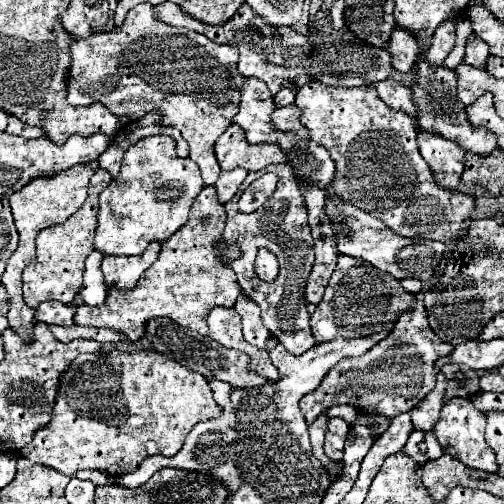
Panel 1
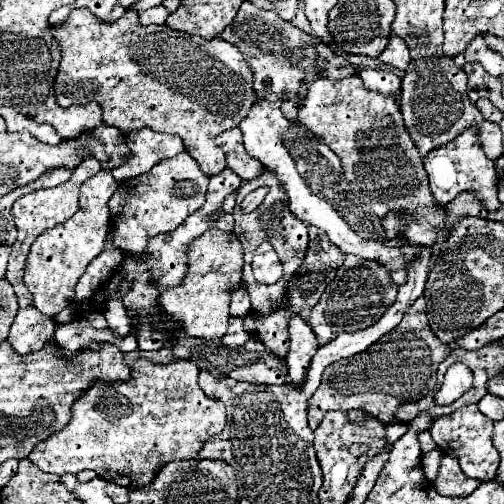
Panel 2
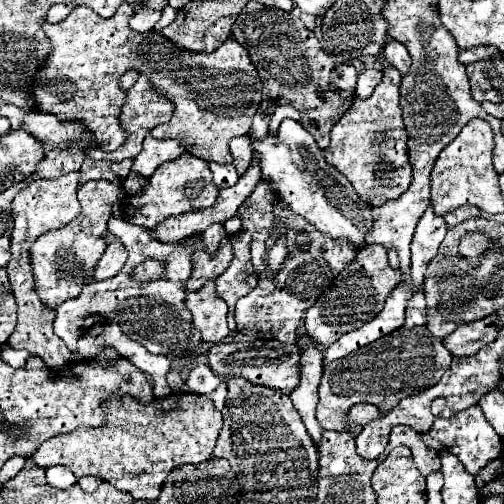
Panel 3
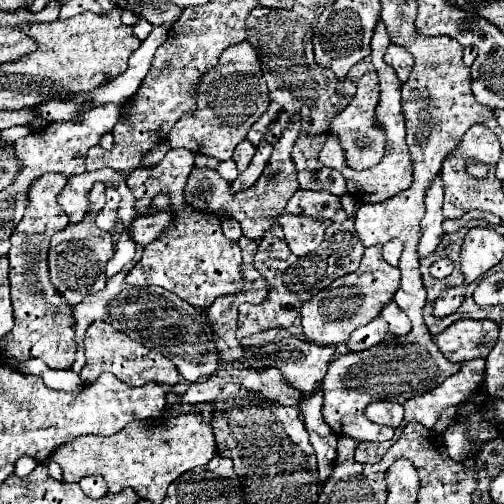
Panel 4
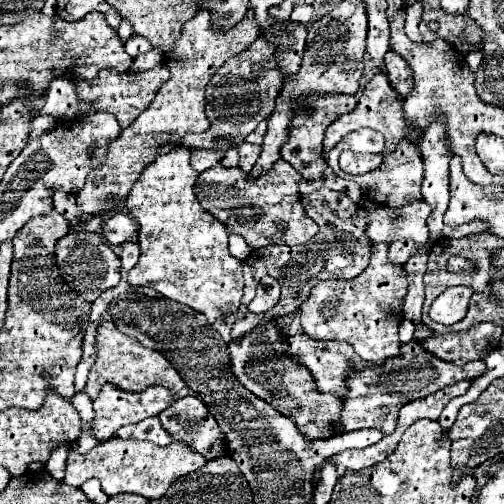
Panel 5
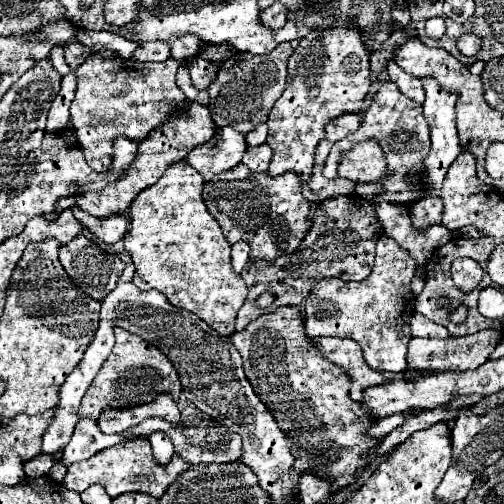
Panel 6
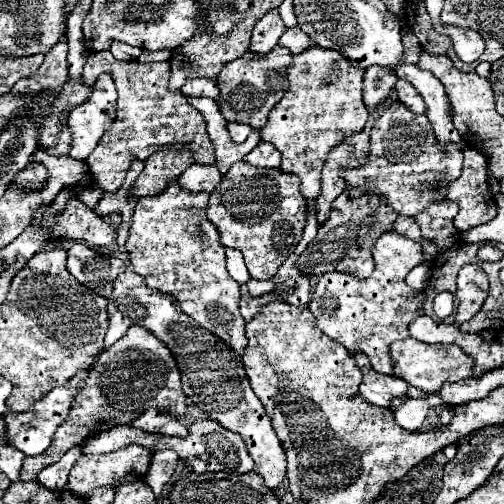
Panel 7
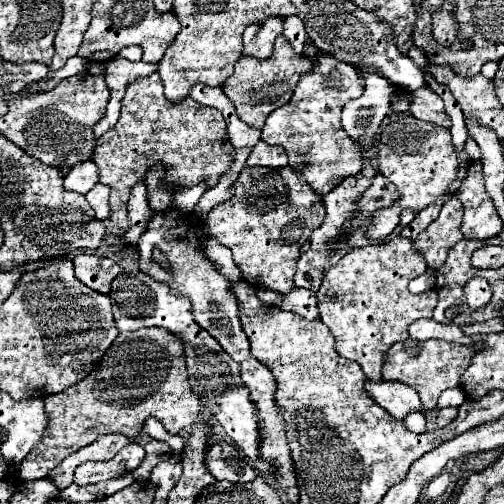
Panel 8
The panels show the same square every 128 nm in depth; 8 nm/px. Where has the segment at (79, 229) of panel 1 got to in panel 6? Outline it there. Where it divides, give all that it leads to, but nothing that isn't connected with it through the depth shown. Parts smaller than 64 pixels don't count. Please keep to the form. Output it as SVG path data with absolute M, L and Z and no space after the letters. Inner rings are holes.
M76 236L60 246L60 262L74 284L84 288L84 292L96 300L104 300L104 296L114 290L126 266L118 256L106 254L86 236Z

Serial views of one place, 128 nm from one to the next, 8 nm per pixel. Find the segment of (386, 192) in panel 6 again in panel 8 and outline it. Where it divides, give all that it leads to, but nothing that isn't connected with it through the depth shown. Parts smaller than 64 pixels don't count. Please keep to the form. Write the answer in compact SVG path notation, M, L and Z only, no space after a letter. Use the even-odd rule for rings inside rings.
M404 116L382 128L382 134L378 136L378 164L380 172L402 194L396 204L400 212L404 208L424 210L428 204L442 198L458 171L458 158L450 140L450 130L432 122L416 120L414 116Z

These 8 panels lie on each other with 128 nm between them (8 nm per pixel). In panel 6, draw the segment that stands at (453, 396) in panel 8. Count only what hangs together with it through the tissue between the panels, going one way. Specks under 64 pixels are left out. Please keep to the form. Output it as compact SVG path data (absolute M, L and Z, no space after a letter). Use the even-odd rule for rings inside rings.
M414 408L412 410L408 410L408 412L402 412L402 414L392 414L390 418L384 418L384 420L380 420L380 422L376 422L376 426L372 428L372 436L384 436L384 434L388 434L388 432L392 432L392 430L396 430L400 424L404 424L404 420L410 416L410 414L414 414Z

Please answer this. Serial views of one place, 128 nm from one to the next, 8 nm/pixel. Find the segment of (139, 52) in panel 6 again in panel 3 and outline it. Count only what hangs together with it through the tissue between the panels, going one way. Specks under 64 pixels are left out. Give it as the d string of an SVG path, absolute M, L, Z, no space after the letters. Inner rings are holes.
M142 6L142 8L138 8L138 12L132 16L130 28L136 30L136 32L150 32L158 20L160 20L160 12Z

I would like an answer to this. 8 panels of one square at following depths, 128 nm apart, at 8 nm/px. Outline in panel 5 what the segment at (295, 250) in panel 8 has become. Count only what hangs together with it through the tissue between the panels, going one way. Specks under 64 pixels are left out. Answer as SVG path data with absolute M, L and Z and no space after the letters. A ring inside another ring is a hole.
M278 160L274 168L260 178L250 178L240 170L216 166L200 174L196 182L196 196L198 202L224 226L228 226L230 232L240 234L252 250L268 246L268 244L306 244L316 232L318 224L306 216L298 192L302 176L284 160Z

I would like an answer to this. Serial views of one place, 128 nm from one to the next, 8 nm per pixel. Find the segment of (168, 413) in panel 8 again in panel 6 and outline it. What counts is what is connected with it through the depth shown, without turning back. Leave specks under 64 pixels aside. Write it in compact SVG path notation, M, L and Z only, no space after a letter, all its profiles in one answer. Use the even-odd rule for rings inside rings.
M116 328L114 334L116 334L114 350L104 362L104 366L100 368L100 372L96 374L86 396L82 398L82 404L78 408L78 418L98 420L104 408L128 408L136 404L148 404L158 394L164 394L164 392L178 402L182 388L180 388L178 372L172 366L172 362L156 346L148 344L136 334L130 334L128 330ZM62 450L56 452L56 454L44 454L44 452L42 452L40 456L36 456L36 458L24 462L24 474L26 474L26 476L32 476L32 478L44 476L44 474L50 472L52 464L54 464L60 456L62 456Z

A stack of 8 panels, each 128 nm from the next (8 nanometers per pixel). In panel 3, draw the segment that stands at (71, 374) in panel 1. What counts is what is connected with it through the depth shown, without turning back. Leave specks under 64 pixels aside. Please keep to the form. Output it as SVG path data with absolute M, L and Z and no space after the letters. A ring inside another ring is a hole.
M192 392L170 394L148 406L138 404L130 396L110 396L104 408L108 410L106 426L78 428L70 434L54 436L34 452L32 460L40 468L62 464L76 478L100 476L114 488L130 492L134 498L154 502L172 468L200 464L212 458L222 428L222 414L214 408L214 402L208 396Z

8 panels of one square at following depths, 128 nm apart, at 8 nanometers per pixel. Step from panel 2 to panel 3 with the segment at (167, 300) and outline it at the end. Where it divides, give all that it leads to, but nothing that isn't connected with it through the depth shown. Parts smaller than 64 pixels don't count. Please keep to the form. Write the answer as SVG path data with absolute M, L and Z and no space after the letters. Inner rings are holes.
M212 224L210 228L206 228L204 232L202 232L202 240L204 240L204 244L206 244L206 248L210 250L210 252L214 252L216 248L218 248L218 244L220 244L220 240L226 236L226 230L224 230L224 226L222 224ZM206 282L206 286L198 292L190 292L186 300L186 308L194 316L194 326L202 332L204 342L220 342L228 336L226 312L228 306L222 298L216 296L214 282Z

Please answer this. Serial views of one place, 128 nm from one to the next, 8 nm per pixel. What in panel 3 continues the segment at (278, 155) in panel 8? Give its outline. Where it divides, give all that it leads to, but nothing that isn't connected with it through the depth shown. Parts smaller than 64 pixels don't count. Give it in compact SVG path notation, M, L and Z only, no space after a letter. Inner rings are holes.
M240 136L240 138L234 138L230 142L230 152L234 156L234 166L238 170L238 174L244 174L248 170L248 164L252 162L252 148L250 148L250 138L248 136Z

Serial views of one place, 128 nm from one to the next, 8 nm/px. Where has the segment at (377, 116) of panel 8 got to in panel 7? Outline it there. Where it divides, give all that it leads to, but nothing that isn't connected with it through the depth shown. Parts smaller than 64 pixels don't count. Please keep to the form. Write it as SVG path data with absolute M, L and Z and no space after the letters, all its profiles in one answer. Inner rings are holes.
M370 66L364 74L364 106L374 112L380 104L388 100L396 86L396 76L388 68Z

